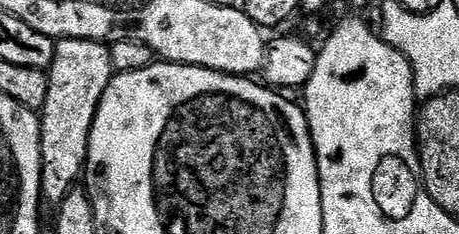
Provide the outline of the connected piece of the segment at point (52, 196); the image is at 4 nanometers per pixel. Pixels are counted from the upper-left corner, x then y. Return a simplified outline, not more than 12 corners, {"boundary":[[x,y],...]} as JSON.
{"boundary":[[63,38],[48,68],[42,192],[61,204],[88,166],[111,47]]}

